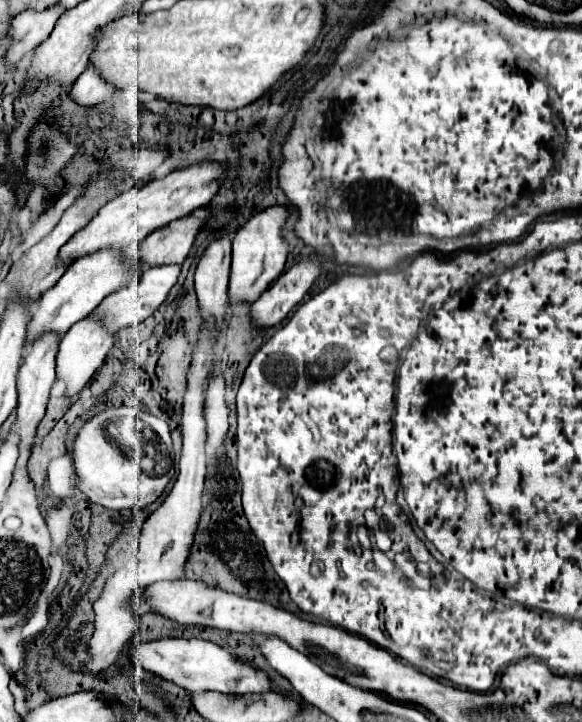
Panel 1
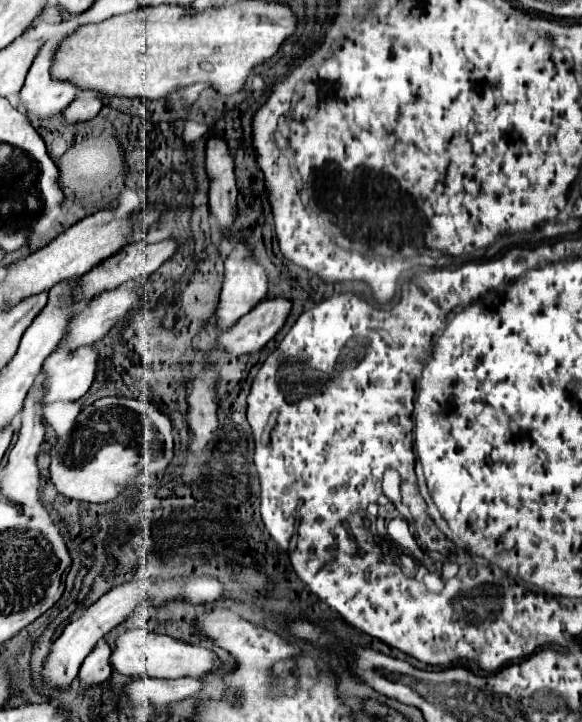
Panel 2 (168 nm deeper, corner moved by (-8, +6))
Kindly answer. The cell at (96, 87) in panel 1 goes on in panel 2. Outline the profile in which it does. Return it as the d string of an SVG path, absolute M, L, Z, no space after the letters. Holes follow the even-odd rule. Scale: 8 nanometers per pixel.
M84 89L82 95L76 101L72 101L72 105L68 105L68 109L62 115L66 121L78 123L78 121L88 121L96 117L100 109L102 109L102 93Z

